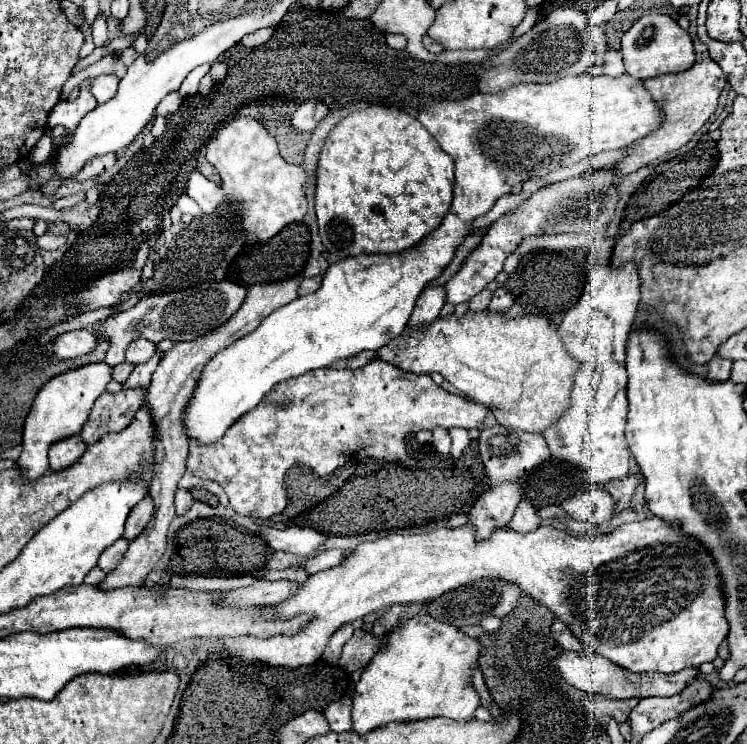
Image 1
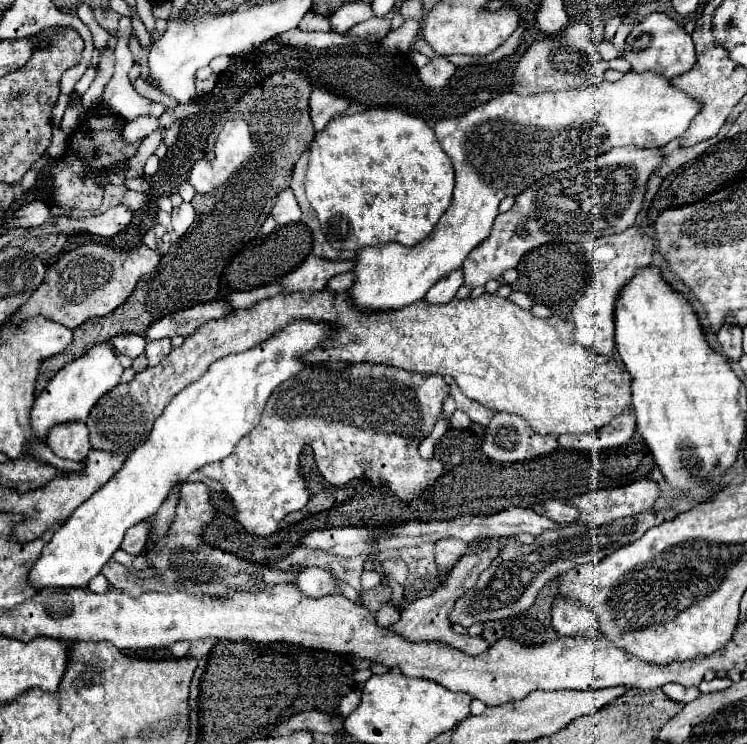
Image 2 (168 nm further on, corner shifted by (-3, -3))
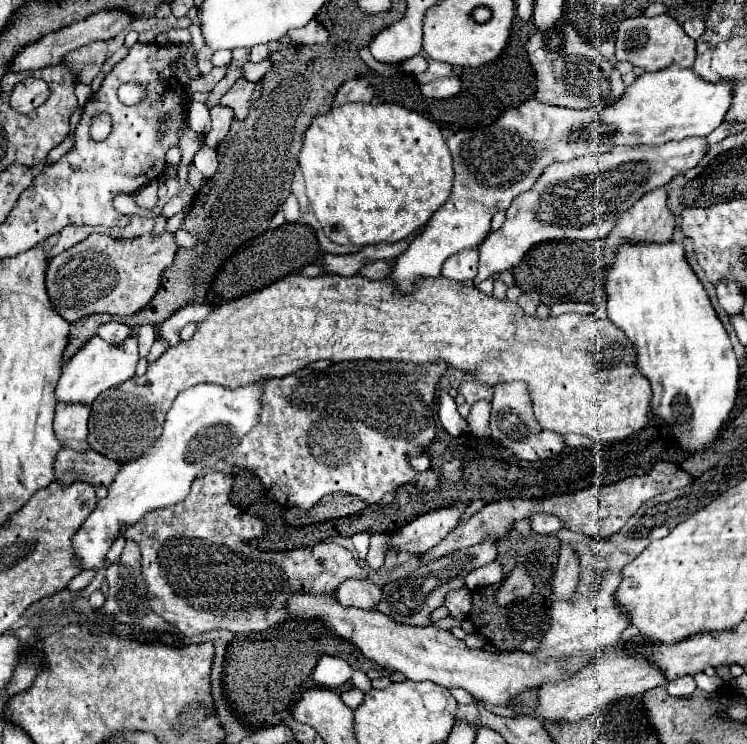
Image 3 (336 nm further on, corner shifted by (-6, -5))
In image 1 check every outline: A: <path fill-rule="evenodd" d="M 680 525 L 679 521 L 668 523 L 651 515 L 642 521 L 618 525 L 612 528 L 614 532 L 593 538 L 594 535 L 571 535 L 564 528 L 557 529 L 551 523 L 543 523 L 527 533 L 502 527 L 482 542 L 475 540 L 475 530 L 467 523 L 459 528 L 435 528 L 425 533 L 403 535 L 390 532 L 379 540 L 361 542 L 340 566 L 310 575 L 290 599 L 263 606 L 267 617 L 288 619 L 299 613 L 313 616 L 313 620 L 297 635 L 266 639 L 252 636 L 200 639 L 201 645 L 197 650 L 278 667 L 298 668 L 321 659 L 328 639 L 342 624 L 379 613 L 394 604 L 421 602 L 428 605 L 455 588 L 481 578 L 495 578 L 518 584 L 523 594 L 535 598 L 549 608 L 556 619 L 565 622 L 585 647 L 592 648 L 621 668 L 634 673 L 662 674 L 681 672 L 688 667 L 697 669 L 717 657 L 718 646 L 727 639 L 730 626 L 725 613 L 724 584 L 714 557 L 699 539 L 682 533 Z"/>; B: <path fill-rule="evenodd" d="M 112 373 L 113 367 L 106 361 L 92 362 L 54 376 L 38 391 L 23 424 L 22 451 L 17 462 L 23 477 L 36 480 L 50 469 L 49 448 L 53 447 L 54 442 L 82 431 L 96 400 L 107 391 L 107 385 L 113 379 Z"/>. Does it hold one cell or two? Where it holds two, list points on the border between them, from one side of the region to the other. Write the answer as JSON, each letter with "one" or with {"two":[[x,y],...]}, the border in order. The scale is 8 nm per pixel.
{"A":"one","B":"one"}

